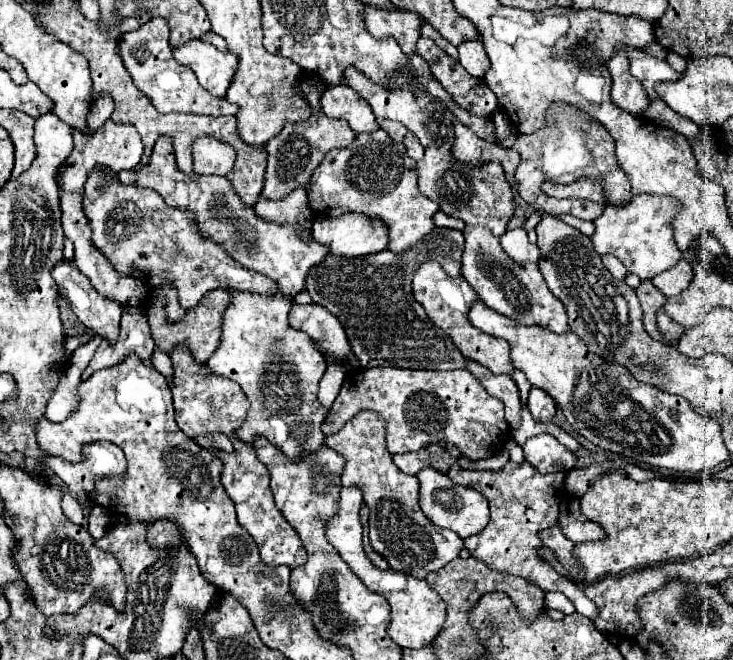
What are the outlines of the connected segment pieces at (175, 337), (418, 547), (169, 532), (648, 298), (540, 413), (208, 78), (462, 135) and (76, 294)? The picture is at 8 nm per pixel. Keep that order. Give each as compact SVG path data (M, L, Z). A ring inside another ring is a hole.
M222 288L212 290L210 294L206 294L206 298L202 298L202 302L198 306L186 310L186 316L182 318L182 322L166 322L166 312L162 310L162 298L150 296L148 322L150 322L150 330L152 330L152 338L154 338L156 346L162 352L170 352L172 346L184 344L184 346L188 346L188 350L194 354L194 358L198 362L206 362L220 344L222 316L224 316L224 310L226 310L228 304L230 304L230 294L226 290L222 290Z
M372 410L360 412L338 434L328 436L326 444L346 458L346 468L342 474L342 486L354 486L354 488L362 490L364 504L370 508L370 542L372 542L374 550L388 560L390 568L400 570L404 574L410 574L418 580L424 580L430 572L440 570L450 560L458 558L460 550L464 548L462 538L458 534L454 534L452 530L442 530L442 528L434 526L432 522L428 522L424 512L418 508L418 478L404 474L392 462L392 456L386 450L386 422L382 422L382 416L374 414Z
M156 520L154 524L148 526L148 544L152 548L168 548L168 546L178 546L184 542L182 534L178 532L178 526L172 524L170 520Z
M642 280L640 286L636 288L636 294L638 294L638 300L640 300L642 310L644 310L644 328L646 328L646 332L654 340L662 340L660 330L656 326L656 312L666 302L666 296L662 296L662 292L658 292L658 288L652 286L650 280Z
M532 388L530 390L530 398L528 398L528 408L532 412L532 416L538 422L552 422L554 414L556 414L556 402L554 398L550 398L550 394L546 394L546 390L542 388Z
M194 38L172 50L176 62L188 66L198 82L210 90L210 94L222 98L230 88L230 78L234 76L238 56L232 52L220 52L212 44Z
M454 120L454 132L456 132L456 144L454 144L454 158L458 158L464 164L480 166L484 162L500 162L506 172L506 180L514 186L514 170L520 162L520 154L512 148L504 148L500 144L490 144L480 140L474 132L470 132L466 126L462 126L458 120Z
M60 262L54 266L52 270L52 278L54 282L58 284L58 294L68 298L68 304L70 308L74 310L74 314L80 318L80 322L84 326L88 326L90 330L94 330L98 336L106 338L108 342L116 342L118 338L118 324L120 324L120 314L122 314L122 306L114 300L108 300L104 296L100 296L92 286L90 286L90 280L72 264L66 264L66 262Z

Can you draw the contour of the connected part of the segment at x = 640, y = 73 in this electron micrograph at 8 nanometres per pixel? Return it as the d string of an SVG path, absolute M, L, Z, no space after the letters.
M620 46L622 52L626 52L626 56L630 58L630 72L636 80L640 80L640 84L644 86L644 90L648 92L648 96L654 100L658 98L654 92L654 86L658 82L666 82L666 80L678 80L680 74L666 62L660 58L654 58L650 54L642 54L640 48L632 48L632 46Z

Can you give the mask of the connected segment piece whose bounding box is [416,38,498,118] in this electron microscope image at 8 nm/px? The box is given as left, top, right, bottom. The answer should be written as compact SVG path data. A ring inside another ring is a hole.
M420 38L418 44L416 44L416 52L430 64L434 78L446 88L446 92L452 96L452 100L454 100L460 108L468 110L470 114L482 116L482 118L490 116L490 114L498 108L498 98L494 98L494 92L486 86L486 82L484 82L482 78L470 76L470 74L462 68L462 64L460 64L458 60L454 60L452 56L448 56L442 48L438 48L438 46L434 44L434 40L430 40L430 38Z

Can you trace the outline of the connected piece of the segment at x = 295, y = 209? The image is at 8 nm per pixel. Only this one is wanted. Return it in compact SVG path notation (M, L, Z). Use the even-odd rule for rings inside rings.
M296 188L292 194L288 194L280 202L260 198L256 202L254 210L258 212L258 216L262 216L262 218L266 218L270 222L300 224L300 226L306 228L306 232L310 230L310 226L314 222L314 212L308 206L308 198L306 198L304 188Z

